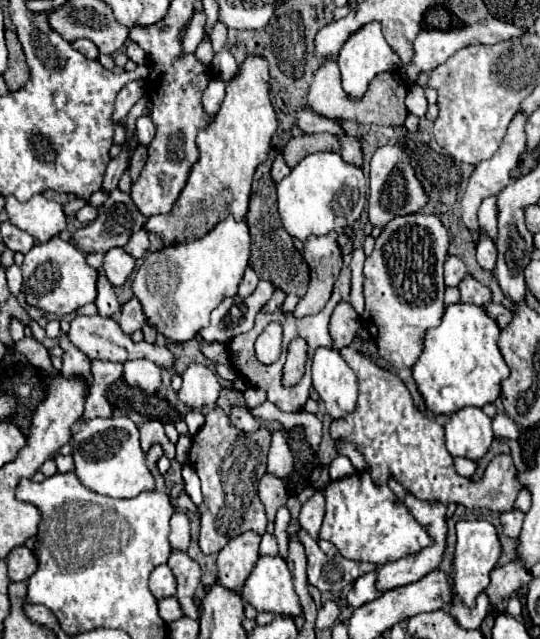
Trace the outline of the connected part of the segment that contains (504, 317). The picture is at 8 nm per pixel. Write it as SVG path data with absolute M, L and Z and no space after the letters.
M488 303L488 305L486 305L486 311L488 311L490 317L494 317L494 319L498 321L500 329L506 329L506 325L510 323L510 317L514 317L514 315L510 313L510 309L506 309L504 305L496 305L496 303Z

